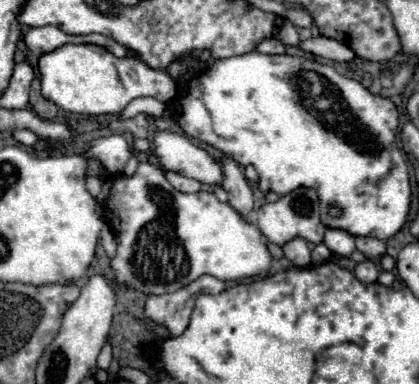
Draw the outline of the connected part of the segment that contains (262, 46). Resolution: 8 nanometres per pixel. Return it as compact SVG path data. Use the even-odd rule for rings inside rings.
M270 38L270 40L260 42L260 44L258 44L258 50L260 50L262 54L270 54L270 56L274 56L274 54L284 54L284 52L286 52L286 46L284 46L280 40Z

